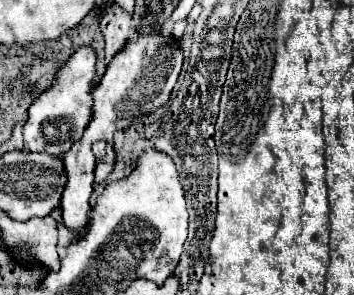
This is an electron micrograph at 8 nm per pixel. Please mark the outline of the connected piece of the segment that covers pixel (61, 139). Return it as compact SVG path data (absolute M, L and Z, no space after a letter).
M90 46L78 48L56 72L54 82L48 90L38 96L38 100L30 106L28 122L24 124L24 140L26 150L30 152L46 152L52 156L62 156L70 150L74 140L80 140L86 126L92 120L92 90L96 76L96 54Z

